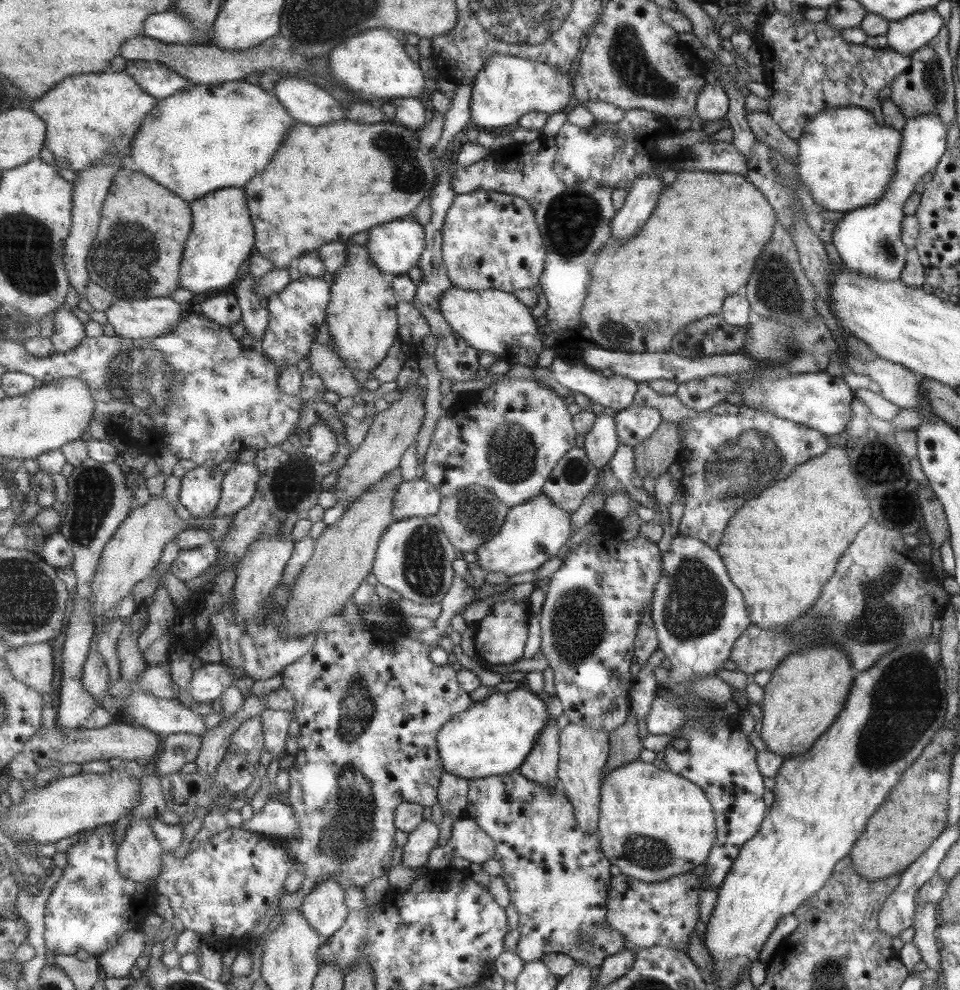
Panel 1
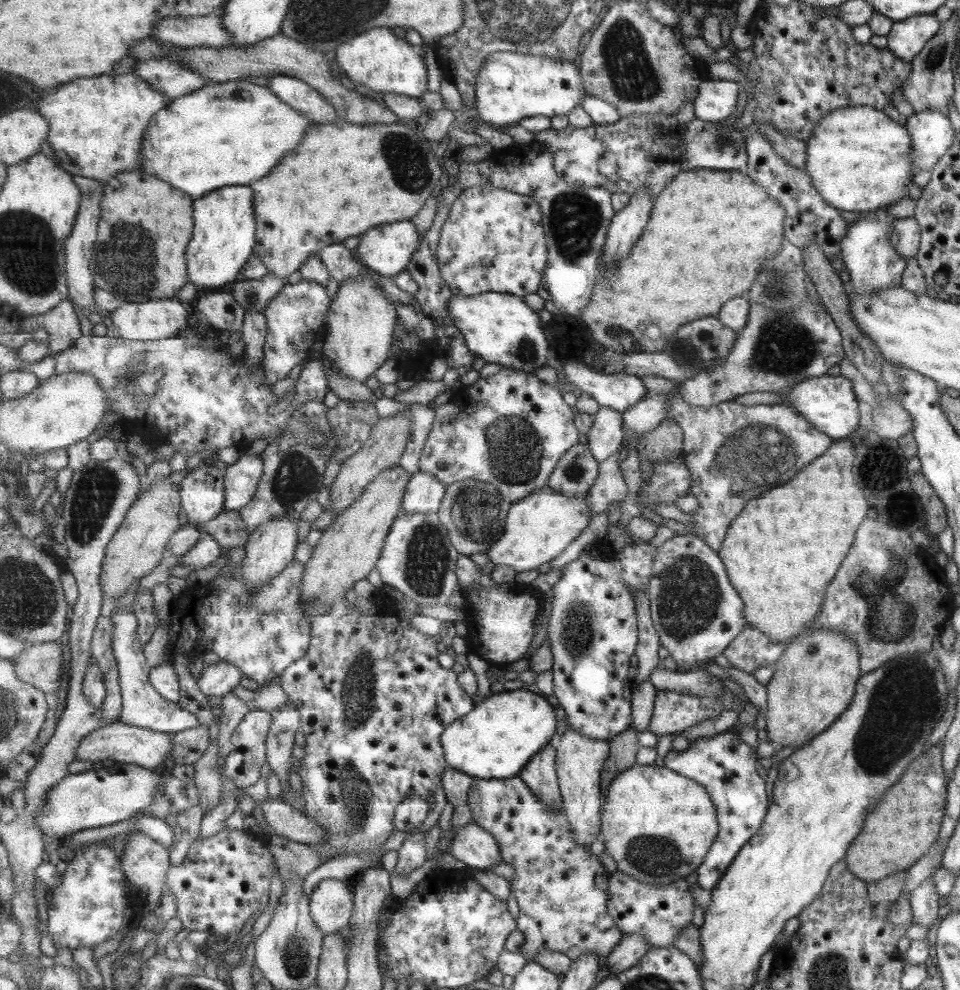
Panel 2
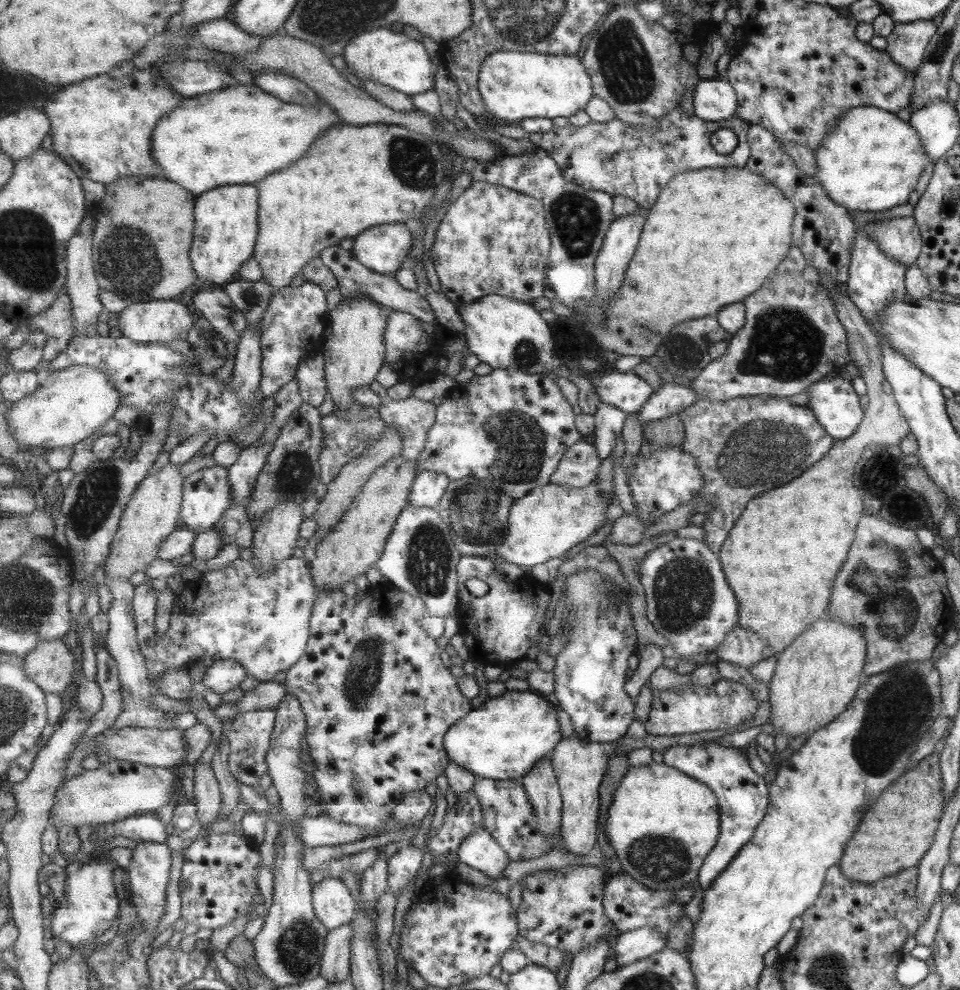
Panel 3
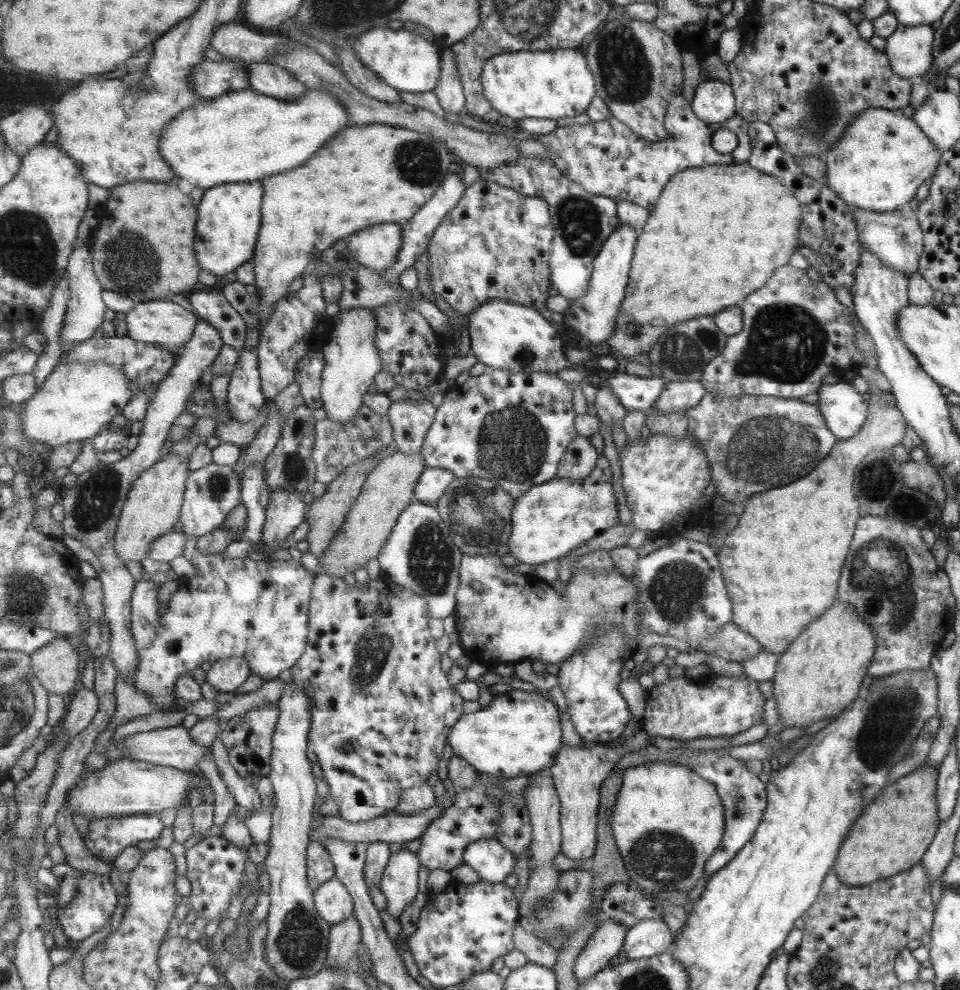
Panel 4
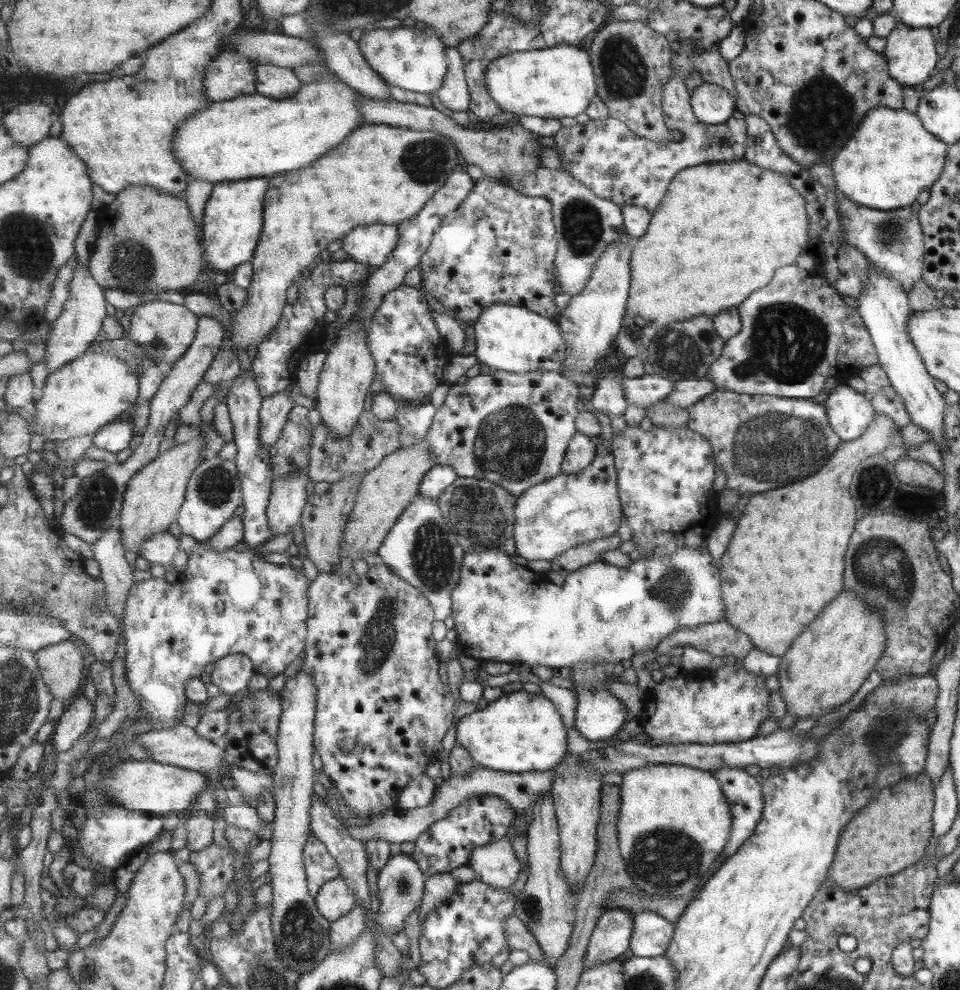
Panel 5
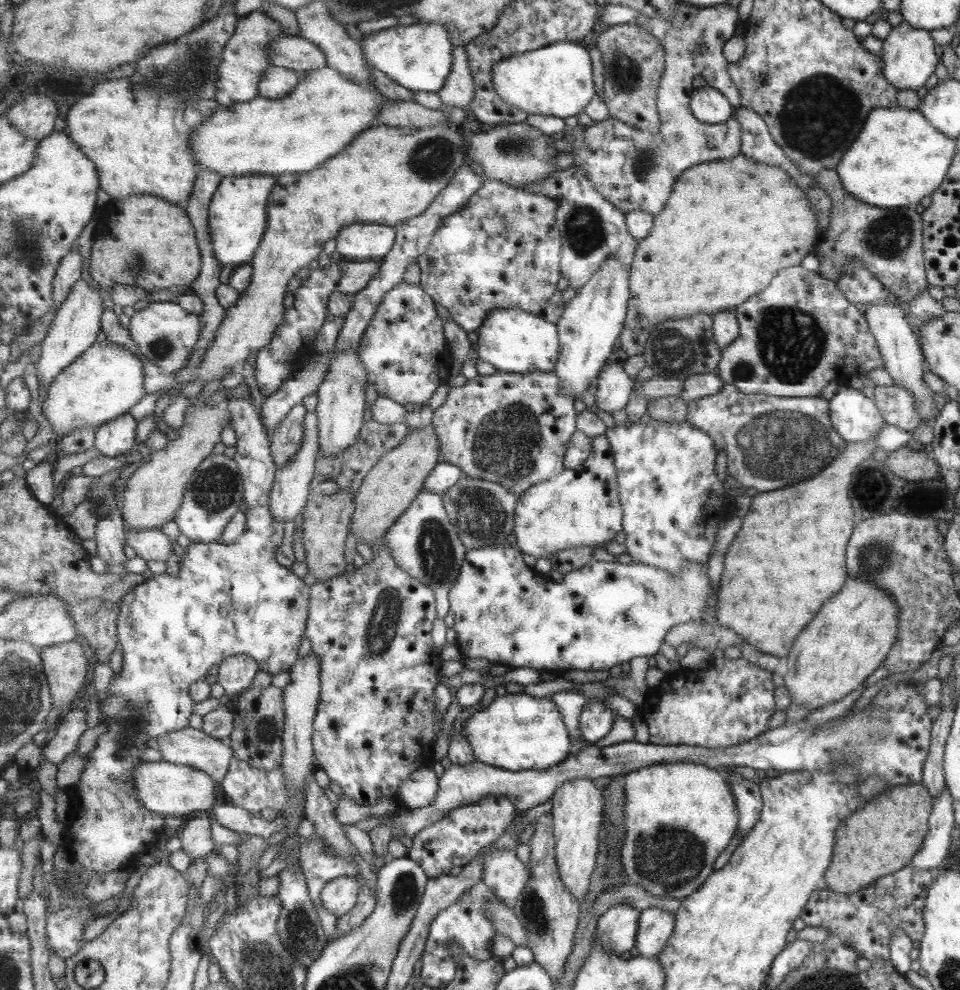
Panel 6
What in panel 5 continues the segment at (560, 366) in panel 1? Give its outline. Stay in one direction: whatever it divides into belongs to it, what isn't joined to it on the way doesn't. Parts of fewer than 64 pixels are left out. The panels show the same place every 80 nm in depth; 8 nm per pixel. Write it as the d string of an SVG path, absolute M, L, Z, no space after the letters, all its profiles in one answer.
M655 372L647 373L641 378L623 378L625 398L629 404L649 409L659 401L665 401L668 394L675 389L673 381Z

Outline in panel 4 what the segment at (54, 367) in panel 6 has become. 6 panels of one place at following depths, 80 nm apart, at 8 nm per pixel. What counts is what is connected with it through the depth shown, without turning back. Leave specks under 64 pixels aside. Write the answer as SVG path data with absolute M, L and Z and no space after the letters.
M77 240L75 252L68 262L67 277L72 289L72 299L69 301L68 313L62 332L64 344L64 354L66 355L71 349L75 349L81 341L87 341L95 333L97 328L105 322L103 316L107 312L108 306L104 301L104 286L101 284L94 269L94 258L92 256L91 241Z

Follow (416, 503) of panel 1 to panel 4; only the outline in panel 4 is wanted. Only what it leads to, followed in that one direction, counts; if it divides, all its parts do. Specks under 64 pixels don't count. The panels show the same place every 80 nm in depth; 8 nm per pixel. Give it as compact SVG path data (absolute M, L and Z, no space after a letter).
M427 467L417 483L414 502L428 503L431 506L437 507L441 497L455 479L456 474L453 474L451 470Z

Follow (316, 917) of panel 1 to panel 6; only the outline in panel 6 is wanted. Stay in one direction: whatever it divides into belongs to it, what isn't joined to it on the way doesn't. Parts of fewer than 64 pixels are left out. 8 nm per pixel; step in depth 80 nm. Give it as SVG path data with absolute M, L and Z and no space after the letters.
M337 878L324 886L321 898L324 906L340 918L358 903L361 888L356 878Z

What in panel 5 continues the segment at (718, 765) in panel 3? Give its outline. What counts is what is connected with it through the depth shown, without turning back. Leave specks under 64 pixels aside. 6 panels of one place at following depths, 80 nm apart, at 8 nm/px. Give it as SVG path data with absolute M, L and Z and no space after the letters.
M723 765L711 773L721 783L732 810L732 833L722 856L725 862L753 836L763 816L764 794L761 794L762 786L741 767Z

